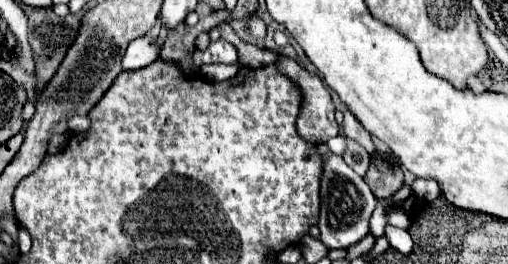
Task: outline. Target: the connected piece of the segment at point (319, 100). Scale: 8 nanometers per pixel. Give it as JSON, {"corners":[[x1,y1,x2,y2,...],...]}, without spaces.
{"corners":[[282,57,276,67,286,73,302,91,304,101,300,109,300,137,314,145,326,143,330,137,336,137,338,125,334,119,332,97,320,77,302,69,290,57]]}

